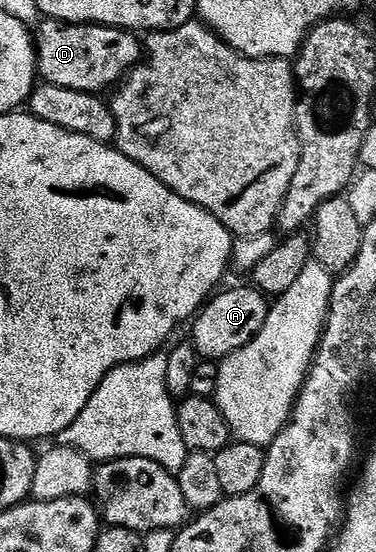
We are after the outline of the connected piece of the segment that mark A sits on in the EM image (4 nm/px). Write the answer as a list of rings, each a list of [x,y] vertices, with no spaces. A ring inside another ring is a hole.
[[[253,285],[230,287],[227,291],[221,291],[219,290],[199,310],[192,323],[194,326],[194,336],[192,336],[194,348],[197,349],[199,356],[206,361],[221,361],[234,355],[240,349],[244,349],[258,336],[260,329],[264,329],[264,321],[272,306],[271,300]]]

